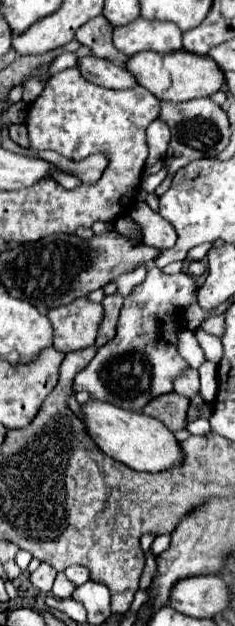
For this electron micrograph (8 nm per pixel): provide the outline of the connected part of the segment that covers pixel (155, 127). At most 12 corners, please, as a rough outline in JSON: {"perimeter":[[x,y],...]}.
{"perimeter":[[163,119],[147,129],[147,165],[163,161],[171,129]]}

